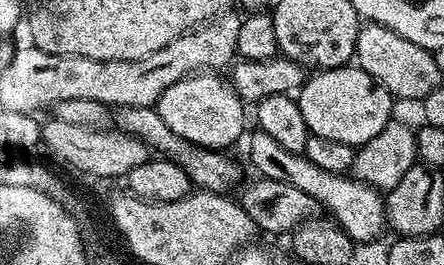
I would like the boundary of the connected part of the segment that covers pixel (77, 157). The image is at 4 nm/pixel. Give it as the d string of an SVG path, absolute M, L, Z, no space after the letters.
M55 117L44 120L41 129L41 143L49 146L53 155L58 155L65 163L70 163L77 171L85 175L94 175L97 179L117 179L128 176L131 169L149 162L151 149L141 139L128 135L118 129L84 127L71 125L71 121L59 121Z

